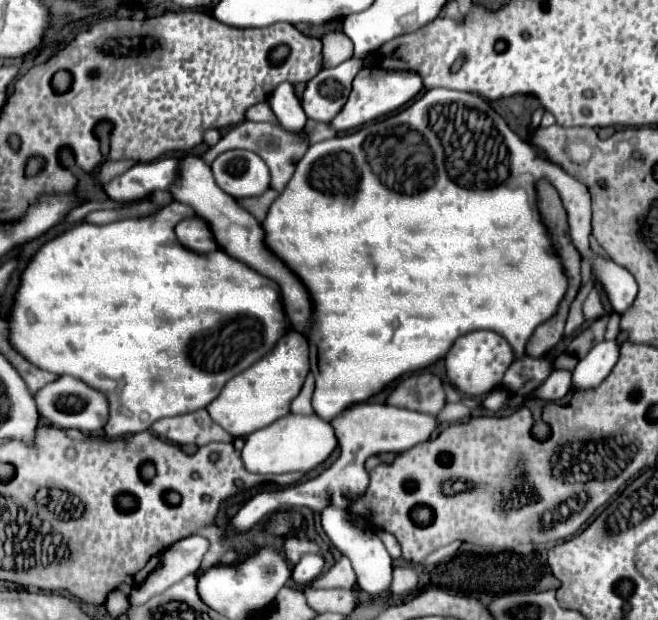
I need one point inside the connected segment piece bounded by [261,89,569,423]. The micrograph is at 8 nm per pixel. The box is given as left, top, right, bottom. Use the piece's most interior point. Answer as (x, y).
(395, 279)

